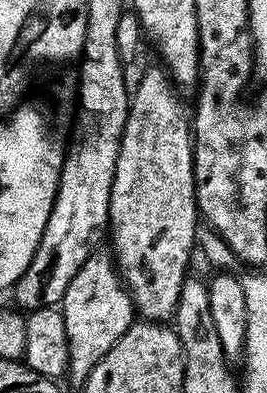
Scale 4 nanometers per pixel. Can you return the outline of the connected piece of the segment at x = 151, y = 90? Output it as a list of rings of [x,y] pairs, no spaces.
[[[164,66],[149,67],[132,88],[129,116],[121,134],[119,157],[111,185],[108,226],[113,227],[111,254],[121,282],[133,297],[136,314],[145,321],[169,321],[177,309],[185,271],[189,267],[189,250],[194,250],[199,230],[197,182],[193,176],[193,132],[191,119],[185,115],[178,88]]]

